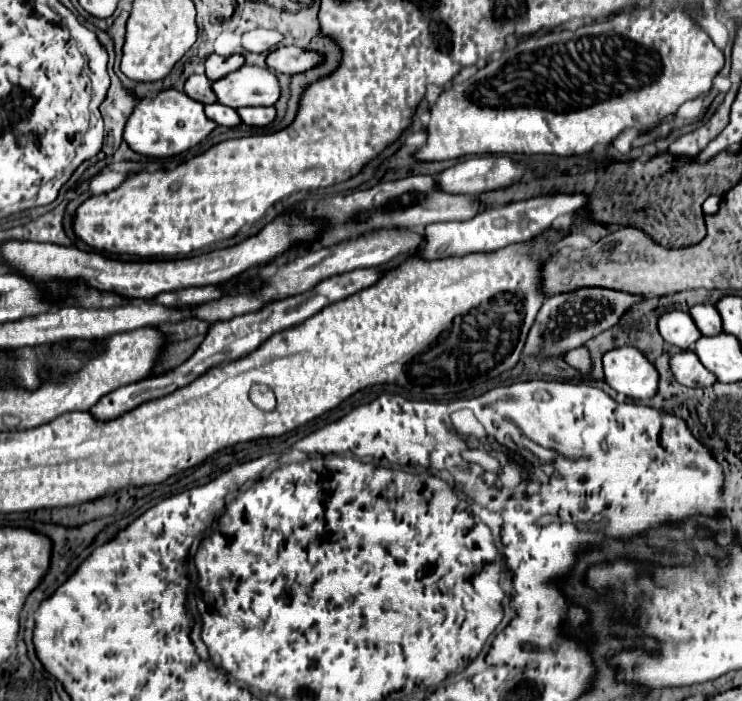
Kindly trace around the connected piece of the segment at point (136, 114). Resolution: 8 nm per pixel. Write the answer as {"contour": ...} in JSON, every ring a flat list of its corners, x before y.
{"contour":[[166,89,166,91,160,91,156,97,142,99,140,105,136,105,136,109,132,111,126,123,124,139,130,145,130,149,140,155,172,157,198,145,214,129,216,129,216,123,204,115,202,103,190,99,184,91]]}

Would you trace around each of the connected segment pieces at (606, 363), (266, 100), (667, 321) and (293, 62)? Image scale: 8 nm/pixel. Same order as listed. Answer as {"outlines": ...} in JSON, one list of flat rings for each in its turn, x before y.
{"outlines":[[[636,347,612,349,602,363,608,385,626,397,651,398,658,389,658,371]],[[244,65,238,71,212,83,212,89,222,105,240,109,264,105,270,107,280,99,280,83,276,75,258,65]],[[678,309,666,311,658,319,658,331,664,337,664,341,668,341,670,345,676,345,684,351,690,349,698,337,702,337,702,333,698,331,692,317,686,311,678,311]],[[278,47,268,55,268,67,276,69,280,73,304,73,308,69,314,69,322,65,324,57,318,51,302,49,302,47]]]}

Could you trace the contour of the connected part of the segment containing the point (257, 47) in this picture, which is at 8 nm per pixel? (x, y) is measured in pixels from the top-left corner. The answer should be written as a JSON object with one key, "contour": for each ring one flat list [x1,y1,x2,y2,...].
{"contour":[[254,29,242,35,242,47,256,53,272,51,282,41,284,41,284,35,280,35,280,31,268,31,268,29]]}

